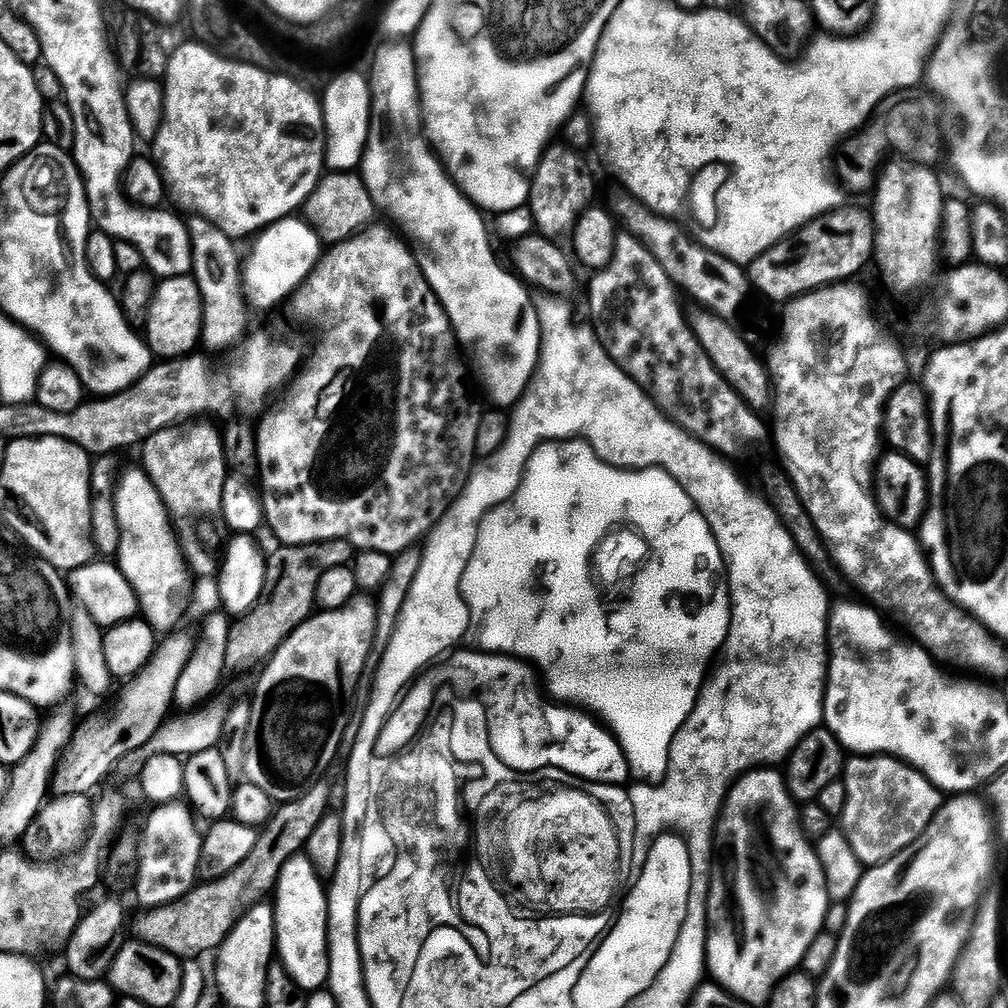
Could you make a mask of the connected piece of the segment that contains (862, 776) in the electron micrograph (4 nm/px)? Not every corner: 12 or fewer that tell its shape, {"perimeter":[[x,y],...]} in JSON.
{"perimeter":[[849,757],[842,832],[866,866],[915,845],[944,804],[921,772]]}

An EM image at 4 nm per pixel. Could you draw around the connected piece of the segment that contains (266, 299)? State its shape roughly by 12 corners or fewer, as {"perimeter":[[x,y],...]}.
{"perimeter":[[300,218],[269,224],[242,264],[253,309],[287,301],[320,261]]}

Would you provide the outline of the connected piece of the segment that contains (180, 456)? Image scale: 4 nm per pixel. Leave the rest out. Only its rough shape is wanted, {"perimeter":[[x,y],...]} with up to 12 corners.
{"perimeter":[[208,424],[142,444],[189,567],[213,577],[226,449]]}

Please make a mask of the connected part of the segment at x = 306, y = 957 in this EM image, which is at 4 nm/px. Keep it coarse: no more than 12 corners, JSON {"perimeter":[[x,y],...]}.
{"perimeter":[[307,855],[274,892],[277,953],[306,992],[329,976],[330,900]]}

